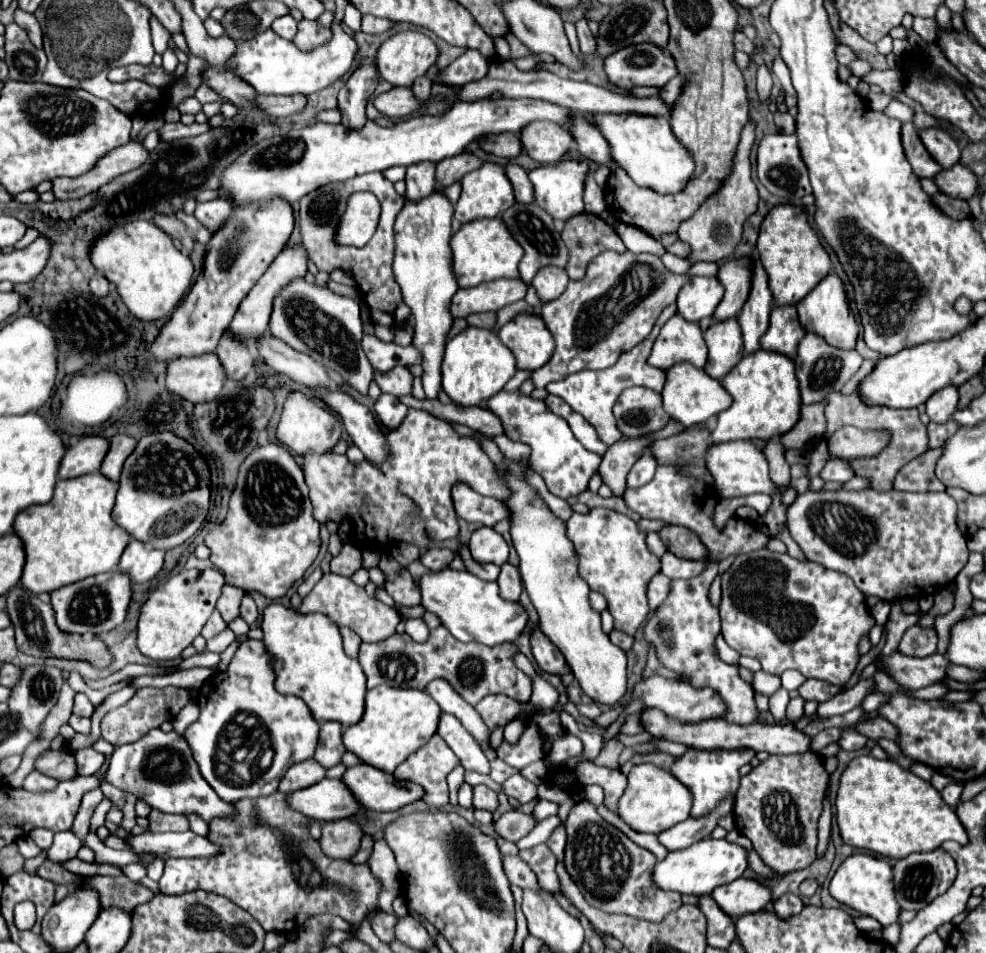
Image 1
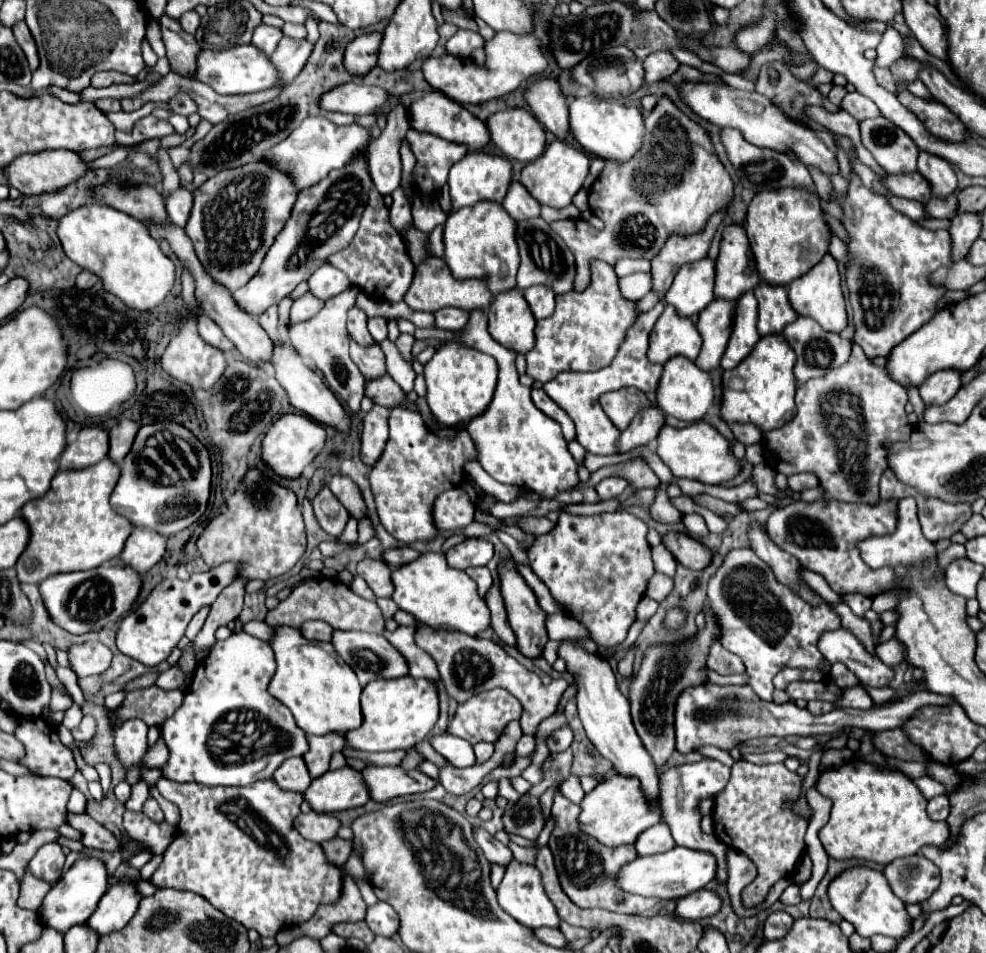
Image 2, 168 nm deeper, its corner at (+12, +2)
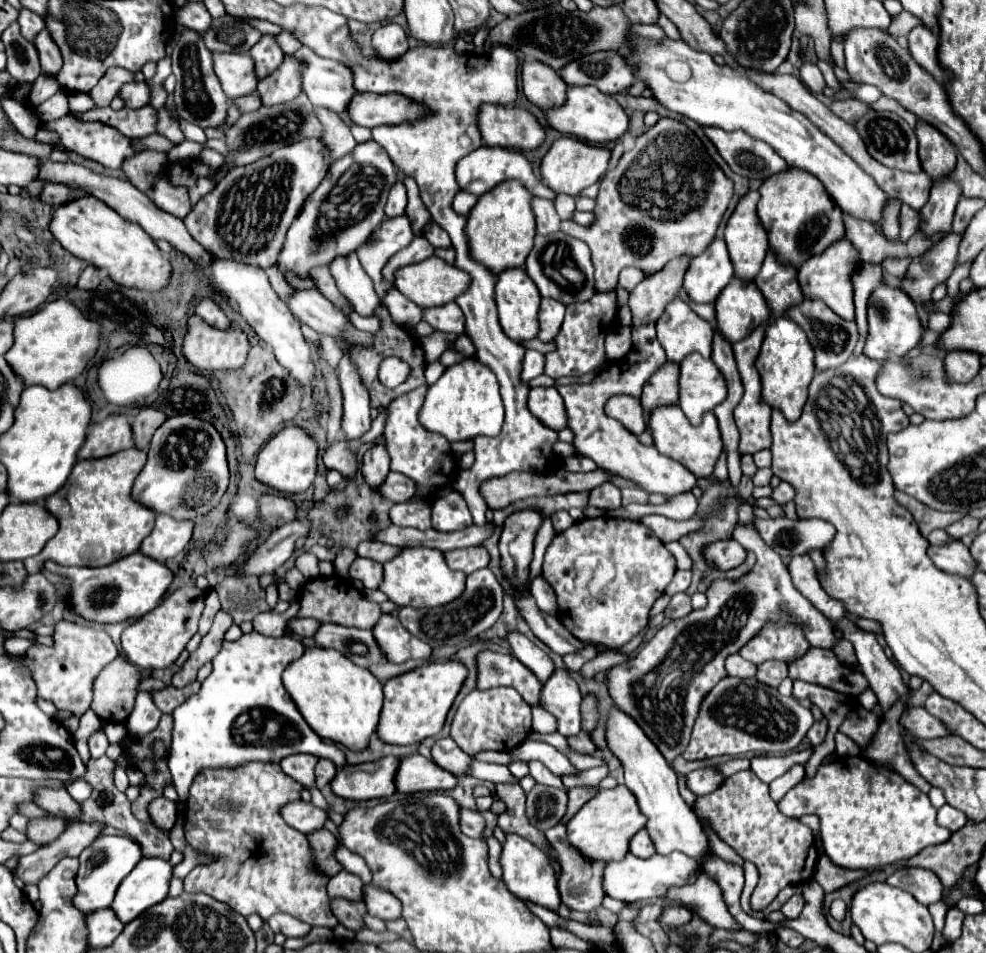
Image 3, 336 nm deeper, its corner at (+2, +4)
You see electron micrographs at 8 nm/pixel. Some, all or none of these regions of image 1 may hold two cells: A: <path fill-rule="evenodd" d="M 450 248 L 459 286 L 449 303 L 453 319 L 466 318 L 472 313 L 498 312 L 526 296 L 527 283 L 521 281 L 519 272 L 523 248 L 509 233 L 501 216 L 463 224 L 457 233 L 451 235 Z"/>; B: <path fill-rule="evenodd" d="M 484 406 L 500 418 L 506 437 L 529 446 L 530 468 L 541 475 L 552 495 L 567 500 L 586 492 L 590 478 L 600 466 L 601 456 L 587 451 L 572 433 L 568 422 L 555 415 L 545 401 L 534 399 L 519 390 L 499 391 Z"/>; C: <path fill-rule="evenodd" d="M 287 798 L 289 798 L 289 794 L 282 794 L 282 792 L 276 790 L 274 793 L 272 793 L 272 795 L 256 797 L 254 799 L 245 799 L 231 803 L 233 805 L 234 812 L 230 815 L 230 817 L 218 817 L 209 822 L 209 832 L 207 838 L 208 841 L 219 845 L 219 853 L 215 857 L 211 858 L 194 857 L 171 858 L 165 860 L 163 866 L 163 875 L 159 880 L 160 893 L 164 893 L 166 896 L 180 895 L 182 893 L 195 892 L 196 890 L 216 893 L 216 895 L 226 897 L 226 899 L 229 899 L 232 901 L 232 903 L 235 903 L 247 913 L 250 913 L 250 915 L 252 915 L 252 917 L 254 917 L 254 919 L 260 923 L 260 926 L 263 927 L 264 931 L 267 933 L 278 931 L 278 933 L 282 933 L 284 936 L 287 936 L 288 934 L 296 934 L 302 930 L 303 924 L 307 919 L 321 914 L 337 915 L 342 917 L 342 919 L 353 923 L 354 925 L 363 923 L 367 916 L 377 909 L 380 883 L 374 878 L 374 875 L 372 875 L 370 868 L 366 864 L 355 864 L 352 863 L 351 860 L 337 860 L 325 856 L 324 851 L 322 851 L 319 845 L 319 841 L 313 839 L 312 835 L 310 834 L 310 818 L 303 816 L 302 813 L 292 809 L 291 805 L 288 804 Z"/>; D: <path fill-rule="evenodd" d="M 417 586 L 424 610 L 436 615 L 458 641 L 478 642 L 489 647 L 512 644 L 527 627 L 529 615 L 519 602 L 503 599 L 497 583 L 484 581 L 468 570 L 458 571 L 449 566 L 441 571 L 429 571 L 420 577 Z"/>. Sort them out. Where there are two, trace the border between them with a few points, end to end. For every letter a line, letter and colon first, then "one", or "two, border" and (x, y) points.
A: two, border (520, 279), (496, 278), (485, 280), (474, 286), (459, 288)
B: one
C: one
D: one

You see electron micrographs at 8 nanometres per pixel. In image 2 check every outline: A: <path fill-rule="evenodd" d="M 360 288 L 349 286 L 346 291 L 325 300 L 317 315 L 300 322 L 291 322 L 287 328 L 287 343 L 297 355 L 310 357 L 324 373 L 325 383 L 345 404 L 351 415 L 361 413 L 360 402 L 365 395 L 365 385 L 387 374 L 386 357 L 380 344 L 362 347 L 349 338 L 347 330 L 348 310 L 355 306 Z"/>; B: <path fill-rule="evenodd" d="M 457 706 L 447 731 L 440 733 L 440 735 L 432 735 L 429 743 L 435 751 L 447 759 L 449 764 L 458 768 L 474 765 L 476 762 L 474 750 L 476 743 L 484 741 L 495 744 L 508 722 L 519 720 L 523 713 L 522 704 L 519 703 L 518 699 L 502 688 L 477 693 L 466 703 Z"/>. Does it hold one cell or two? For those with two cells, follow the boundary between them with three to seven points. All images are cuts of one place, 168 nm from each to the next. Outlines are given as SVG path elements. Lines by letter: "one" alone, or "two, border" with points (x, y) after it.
A: two, border (349, 338), (349, 356), (367, 381)
B: two, border (447, 729), (450, 733), (468, 741), (473, 747)

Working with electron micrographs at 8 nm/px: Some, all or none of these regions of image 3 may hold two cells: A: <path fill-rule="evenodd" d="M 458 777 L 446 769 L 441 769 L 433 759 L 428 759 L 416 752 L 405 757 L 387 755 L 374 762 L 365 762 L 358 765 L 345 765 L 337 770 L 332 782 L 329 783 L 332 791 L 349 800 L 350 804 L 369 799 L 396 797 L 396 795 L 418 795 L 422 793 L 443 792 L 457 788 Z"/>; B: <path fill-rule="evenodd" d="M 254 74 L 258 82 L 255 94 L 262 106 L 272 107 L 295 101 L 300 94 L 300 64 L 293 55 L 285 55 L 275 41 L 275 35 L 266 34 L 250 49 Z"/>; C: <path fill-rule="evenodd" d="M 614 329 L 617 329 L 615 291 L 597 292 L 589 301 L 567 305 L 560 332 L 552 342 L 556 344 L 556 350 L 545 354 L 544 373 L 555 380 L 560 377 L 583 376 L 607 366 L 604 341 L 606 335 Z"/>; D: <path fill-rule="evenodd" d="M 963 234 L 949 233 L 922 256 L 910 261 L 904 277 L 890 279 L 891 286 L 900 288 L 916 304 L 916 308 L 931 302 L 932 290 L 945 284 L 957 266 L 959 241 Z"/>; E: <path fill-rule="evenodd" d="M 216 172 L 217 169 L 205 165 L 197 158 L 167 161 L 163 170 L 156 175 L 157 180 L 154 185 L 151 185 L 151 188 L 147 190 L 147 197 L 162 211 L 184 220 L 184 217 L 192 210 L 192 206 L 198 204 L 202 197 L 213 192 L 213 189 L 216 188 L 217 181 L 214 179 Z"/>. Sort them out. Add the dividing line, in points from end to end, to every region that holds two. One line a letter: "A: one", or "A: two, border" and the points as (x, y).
A: two, border (401, 757), (394, 777), (394, 784), (398, 794)
B: two, border (285, 55), (275, 70), (259, 81)
C: one
D: one
E: two, border (157, 180), (164, 178), (175, 187), (183, 187), (192, 205)

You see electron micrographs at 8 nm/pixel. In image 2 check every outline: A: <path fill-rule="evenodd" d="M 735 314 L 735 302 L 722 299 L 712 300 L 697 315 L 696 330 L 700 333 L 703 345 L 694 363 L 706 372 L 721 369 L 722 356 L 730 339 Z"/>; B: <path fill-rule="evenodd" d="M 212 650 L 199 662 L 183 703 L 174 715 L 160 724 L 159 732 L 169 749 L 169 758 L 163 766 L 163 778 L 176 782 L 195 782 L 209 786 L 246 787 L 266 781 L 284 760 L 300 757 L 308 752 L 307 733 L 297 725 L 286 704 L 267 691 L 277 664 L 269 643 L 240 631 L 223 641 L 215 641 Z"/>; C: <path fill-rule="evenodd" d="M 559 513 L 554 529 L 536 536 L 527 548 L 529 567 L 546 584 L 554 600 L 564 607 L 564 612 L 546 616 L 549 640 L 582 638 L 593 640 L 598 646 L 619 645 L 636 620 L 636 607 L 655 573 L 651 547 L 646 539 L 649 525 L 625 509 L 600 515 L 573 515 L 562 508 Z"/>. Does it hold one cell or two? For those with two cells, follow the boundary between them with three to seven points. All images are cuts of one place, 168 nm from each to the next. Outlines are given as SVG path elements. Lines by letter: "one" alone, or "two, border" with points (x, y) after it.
A: one
B: one
C: two, border (564, 612), (577, 619), (588, 630), (591, 639)

